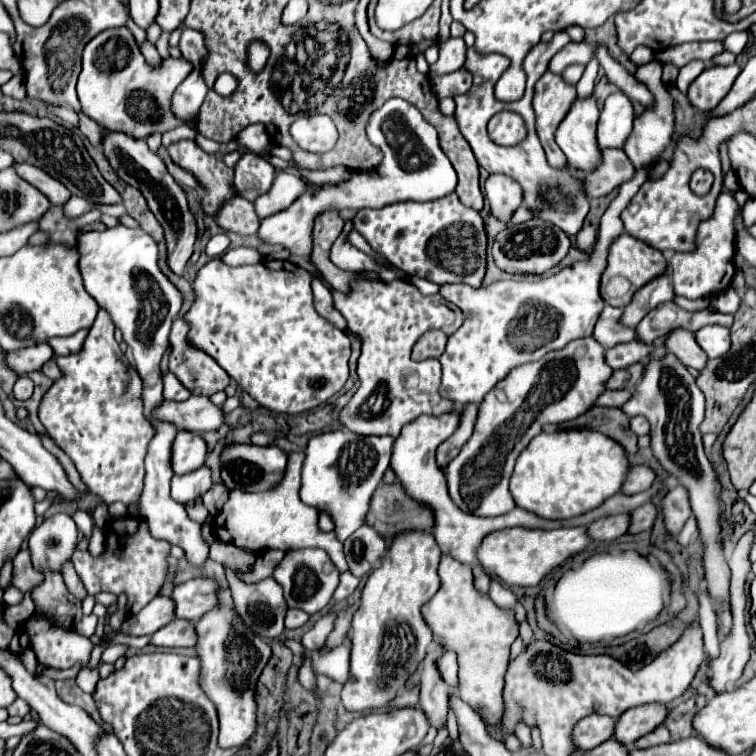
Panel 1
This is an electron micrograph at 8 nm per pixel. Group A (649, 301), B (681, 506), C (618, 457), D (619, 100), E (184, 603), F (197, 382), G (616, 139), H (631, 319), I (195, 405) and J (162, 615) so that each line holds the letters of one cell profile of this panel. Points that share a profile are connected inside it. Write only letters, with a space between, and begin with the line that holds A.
A H
B
C
D G
E
F
I
J

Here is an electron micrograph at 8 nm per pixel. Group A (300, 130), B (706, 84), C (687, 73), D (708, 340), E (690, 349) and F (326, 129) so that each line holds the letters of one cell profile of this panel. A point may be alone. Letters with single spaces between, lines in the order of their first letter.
A F
B
C
D
E

